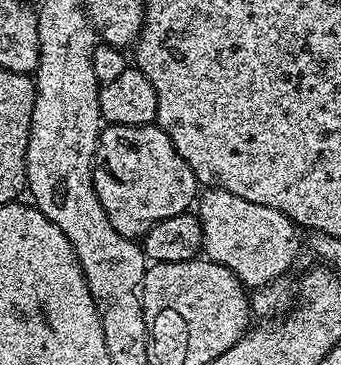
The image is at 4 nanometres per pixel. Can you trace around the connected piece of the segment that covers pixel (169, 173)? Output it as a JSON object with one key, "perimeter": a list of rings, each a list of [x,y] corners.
{"perimeter":[[[114,123],[105,126],[92,162],[92,180],[98,201],[102,201],[106,217],[110,217],[110,225],[126,238],[135,240],[158,225],[158,221],[185,214],[198,195],[198,184],[190,165],[182,161],[168,134],[155,125],[131,127]]]}

